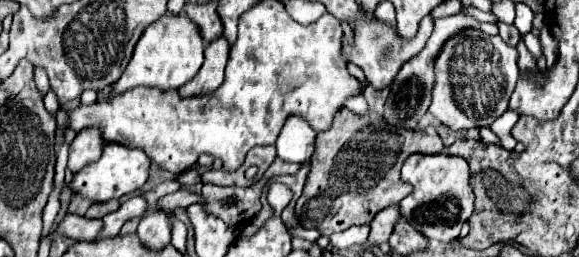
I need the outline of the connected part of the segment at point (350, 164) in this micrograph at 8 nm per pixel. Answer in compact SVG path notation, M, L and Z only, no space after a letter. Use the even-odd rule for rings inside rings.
M342 108L334 118L332 128L316 136L308 180L302 196L296 200L298 222L304 228L316 228L326 236L354 224L370 224L376 212L396 206L412 192L412 188L400 180L402 162L412 152L438 154L444 152L444 144L434 128L390 128L390 124L382 120L382 114L374 110L370 110L366 116L358 116Z

